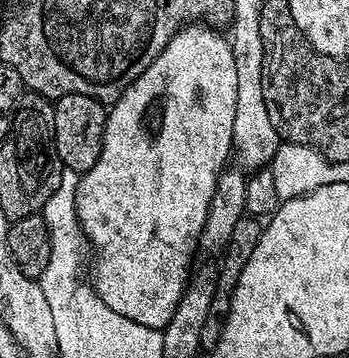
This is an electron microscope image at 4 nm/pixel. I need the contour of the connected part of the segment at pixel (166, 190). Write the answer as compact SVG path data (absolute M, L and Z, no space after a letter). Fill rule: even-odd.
M188 23L173 35L173 39L169 39L169 43L161 52L155 54L153 63L149 63L149 67L144 73L110 106L105 123L101 155L97 155L97 163L93 163L93 167L89 167L89 171L80 176L77 187L77 199L75 200L77 219L93 250L95 292L110 309L117 311L117 315L132 317L134 321L139 321L145 327L153 327L160 331L167 326L169 319L173 319L179 301L183 298L183 293L187 290L193 276L191 256L195 253L195 245L197 249L200 244L205 219L209 215L211 200L219 182L219 175L228 164L229 156L233 151L233 119L237 115L237 66L233 63L230 40L224 34L222 37L219 33L222 32L218 28L209 25Z

